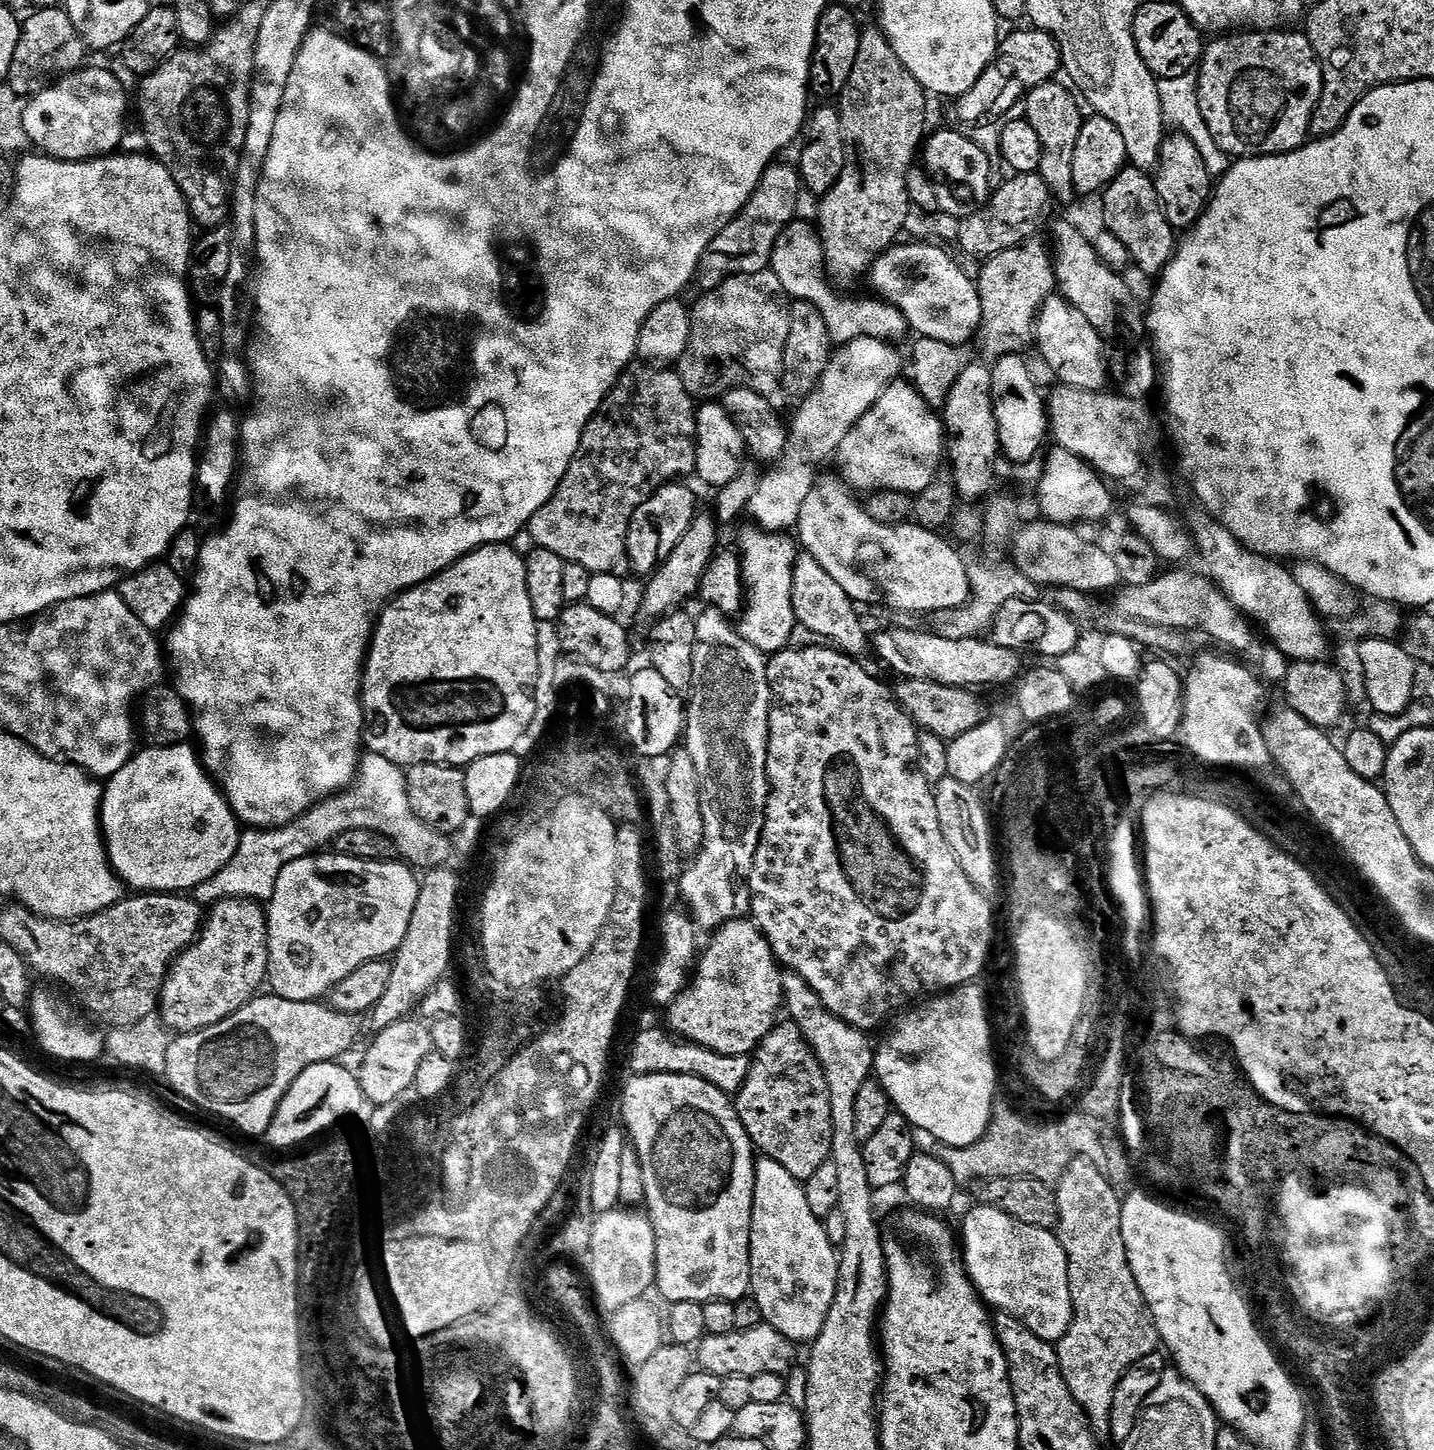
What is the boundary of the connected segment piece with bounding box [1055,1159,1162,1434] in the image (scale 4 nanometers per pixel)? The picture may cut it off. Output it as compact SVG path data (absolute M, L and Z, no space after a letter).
M1078 1159L1073 1160L1055 1189L1060 1211L1058 1235L1062 1250L1066 1250L1072 1298L1072 1325L1056 1344L1056 1353L1062 1378L1066 1378L1070 1394L1088 1417L1088 1423L1100 1434L1108 1432L1108 1419L1112 1413L1114 1394L1120 1379L1131 1368L1147 1361L1155 1353L1152 1351L1156 1347L1159 1349L1162 1344L1160 1331L1156 1329L1148 1303L1142 1298L1142 1290L1138 1290L1138 1282L1126 1258L1126 1242L1122 1242L1122 1196L1121 1193L1116 1193L1116 1188L1110 1180L1107 1175L1099 1173L1090 1161Z

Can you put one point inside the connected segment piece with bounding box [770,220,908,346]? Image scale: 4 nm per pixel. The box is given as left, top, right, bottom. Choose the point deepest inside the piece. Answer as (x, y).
(797, 259)

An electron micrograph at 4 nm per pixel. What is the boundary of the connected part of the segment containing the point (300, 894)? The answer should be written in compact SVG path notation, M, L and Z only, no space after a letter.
M308 855L286 865L278 878L278 886L273 890L270 897L272 905L267 905L266 908L268 918L268 979L266 984L275 995L290 1002L311 1004L323 1001L333 988L338 987L350 974L354 974L354 970L358 970L358 966L362 966L371 960L383 960L391 957L402 946L402 942L406 938L406 930L410 930L410 914L414 914L414 902L418 902L420 880L417 873L407 863L401 862L399 859L370 862L349 856L324 855Z

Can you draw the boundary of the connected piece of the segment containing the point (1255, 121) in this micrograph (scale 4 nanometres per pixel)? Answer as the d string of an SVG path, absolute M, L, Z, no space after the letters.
M1240 30L1235 34L1224 34L1207 45L1204 56L1198 65L1198 75L1196 85L1198 86L1198 106L1202 106L1202 118L1206 118L1206 126L1210 126L1210 134L1214 134L1214 142L1222 146L1222 150L1230 158L1247 158L1249 156L1277 156L1283 152L1293 152L1298 150L1303 144L1309 143L1312 131L1312 115L1320 101L1322 86L1324 85L1324 75L1320 59L1316 57L1316 52L1312 48L1312 43L1308 41L1307 35L1303 31L1296 30L1273 30L1271 32L1258 32L1255 30Z

